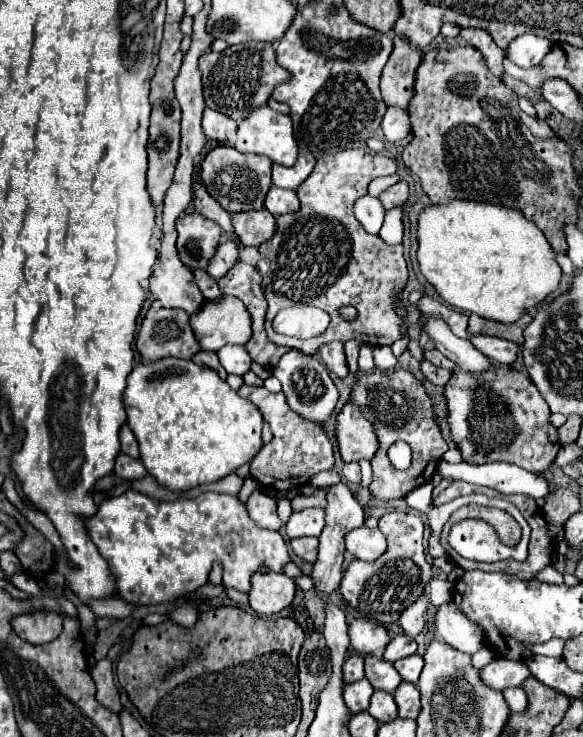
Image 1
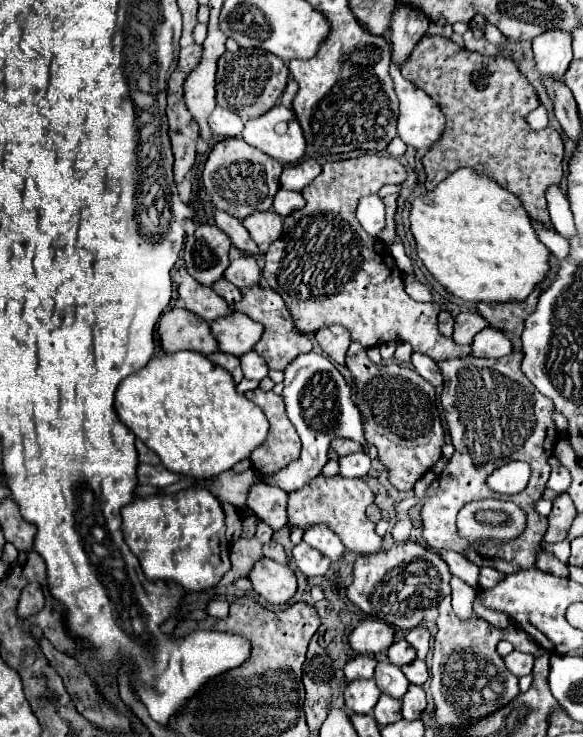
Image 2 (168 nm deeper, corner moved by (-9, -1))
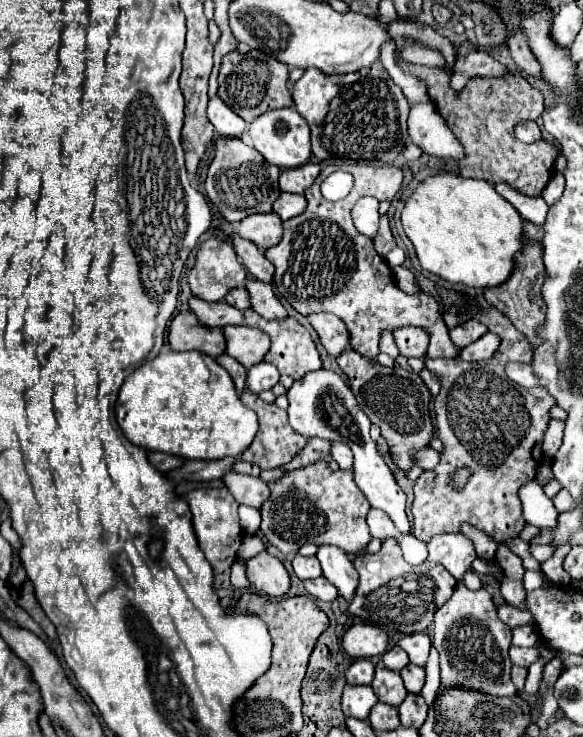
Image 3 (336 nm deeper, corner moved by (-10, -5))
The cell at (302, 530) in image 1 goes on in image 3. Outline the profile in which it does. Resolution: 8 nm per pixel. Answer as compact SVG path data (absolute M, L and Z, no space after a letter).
M320 546L316 558L322 564L324 578L336 586L338 596L342 596L344 600L350 602L358 588L358 572L352 566L352 562L348 560L346 552L342 552L340 548L334 548L334 546Z

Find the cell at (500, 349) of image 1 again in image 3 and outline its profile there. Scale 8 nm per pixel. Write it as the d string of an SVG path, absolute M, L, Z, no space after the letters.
M486 332L482 338L462 348L458 356L466 362L480 362L480 360L488 360L498 350L498 346L500 346L500 338L492 332Z

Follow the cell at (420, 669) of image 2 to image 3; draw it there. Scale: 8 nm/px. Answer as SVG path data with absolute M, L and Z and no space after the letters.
M408 664L406 668L400 670L400 676L402 676L404 686L406 686L408 692L420 694L420 690L422 690L422 686L424 686L424 668L414 666L414 664Z

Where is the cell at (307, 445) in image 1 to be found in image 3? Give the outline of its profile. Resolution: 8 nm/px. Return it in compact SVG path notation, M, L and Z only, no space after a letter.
M244 390L242 396L240 396L240 400L242 400L248 408L252 408L252 410L256 412L258 422L260 422L260 430L258 430L254 442L240 454L240 460L244 460L244 462L254 462L254 464L258 464L262 470L270 470L270 468L278 468L278 466L286 464L288 460L292 460L292 458L300 452L300 448L306 446L306 438L304 438L302 434L298 434L298 432L288 424L288 412L286 412L286 410L280 410L276 404L266 404L266 402L262 402L262 400L260 400L254 392L250 392L250 390Z

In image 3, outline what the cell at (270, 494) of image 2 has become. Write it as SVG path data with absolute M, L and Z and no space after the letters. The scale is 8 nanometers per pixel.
M230 472L222 480L224 480L224 484L228 486L230 494L234 496L234 500L238 504L260 508L262 502L268 500L268 496L270 496L268 486L260 478L254 478L254 476L248 476L248 474Z

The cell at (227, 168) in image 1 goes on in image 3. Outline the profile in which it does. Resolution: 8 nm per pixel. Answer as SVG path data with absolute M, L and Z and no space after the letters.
M220 138L216 140L216 156L208 168L206 196L228 222L236 224L250 214L272 212L272 204L280 194L278 176L280 168L266 164L266 160L240 138Z

